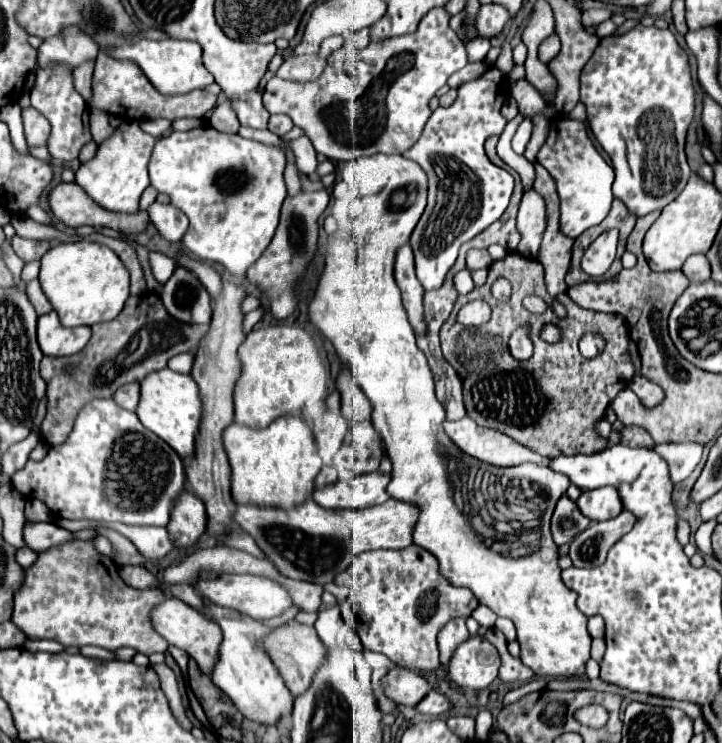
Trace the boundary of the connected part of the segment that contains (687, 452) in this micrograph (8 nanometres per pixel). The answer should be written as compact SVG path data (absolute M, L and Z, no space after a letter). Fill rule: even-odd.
M661 443L655 447L661 457L669 463L669 473L673 483L681 483L691 475L691 471L697 467L701 453L703 453L703 443Z

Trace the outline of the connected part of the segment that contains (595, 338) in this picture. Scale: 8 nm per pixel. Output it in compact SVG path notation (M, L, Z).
M587 333L581 343L579 343L579 349L585 357L597 357L603 349L605 349L605 339L601 333Z

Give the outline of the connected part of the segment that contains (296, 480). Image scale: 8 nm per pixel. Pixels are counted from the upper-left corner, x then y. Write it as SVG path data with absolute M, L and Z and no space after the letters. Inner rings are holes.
M299 415L279 417L269 427L257 431L233 423L223 431L223 447L231 465L231 497L239 505L259 505L259 507L279 507L279 509L297 507L313 493L315 477L323 465L317 455L313 433Z

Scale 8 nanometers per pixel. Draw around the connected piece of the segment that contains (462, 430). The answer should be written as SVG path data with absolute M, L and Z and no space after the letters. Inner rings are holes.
M469 417L459 419L455 423L445 421L443 429L449 435L449 439L463 453L467 453L479 461L485 461L485 463L511 467L511 465L519 465L525 461L535 461L535 463L545 461L541 455L537 455L529 447L513 441L511 437L507 437L499 431L477 429L475 421Z

